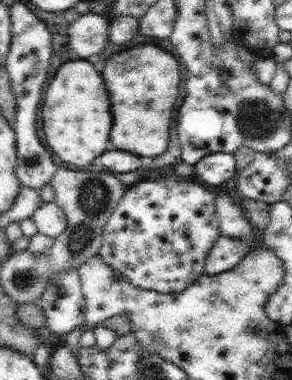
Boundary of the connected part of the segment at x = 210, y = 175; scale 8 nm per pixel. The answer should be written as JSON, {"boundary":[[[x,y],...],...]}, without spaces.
{"boundary":[[[213,153],[194,164],[194,177],[211,187],[219,187],[237,175],[236,159],[230,153]]]}

